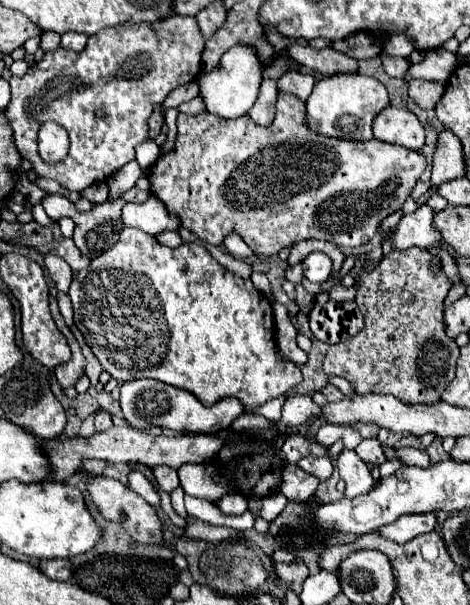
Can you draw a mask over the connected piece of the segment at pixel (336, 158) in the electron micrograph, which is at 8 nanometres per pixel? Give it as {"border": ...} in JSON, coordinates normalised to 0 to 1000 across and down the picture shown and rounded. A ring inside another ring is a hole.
{"border":[[[598,150],[594,164],[589,164],[589,187],[585,187],[585,197],[581,197],[581,203],[572,210],[547,207],[530,190],[517,190],[509,197],[470,197],[470,193],[462,193],[453,187],[423,187],[423,190],[411,190],[411,193],[394,190],[394,187],[381,187],[372,243],[364,250],[347,253],[313,283],[313,296],[321,302],[321,322],[334,326],[355,342],[360,352],[381,359],[385,375],[402,379],[423,395],[440,398],[445,405],[462,405],[462,408],[474,405],[474,398],[479,398],[479,392],[487,385],[504,385],[555,425],[589,421],[602,408],[619,408],[619,405],[628,405],[628,402],[636,402],[645,395],[683,395],[683,398],[700,398],[700,402],[709,402],[717,408],[764,408],[764,405],[777,405],[802,385],[802,375],[811,372],[811,365],[823,362],[832,352],[853,345],[862,329],[883,312],[896,286],[904,283],[909,266],[904,266],[896,250],[862,246],[853,240],[832,240],[832,236],[815,236],[815,233],[802,233],[802,230],[789,230],[789,233],[730,233],[730,230],[700,230],[700,226],[674,223],[674,220],[666,220],[653,210],[653,203],[645,197],[645,183],[649,183],[649,170],[640,164]]]}

